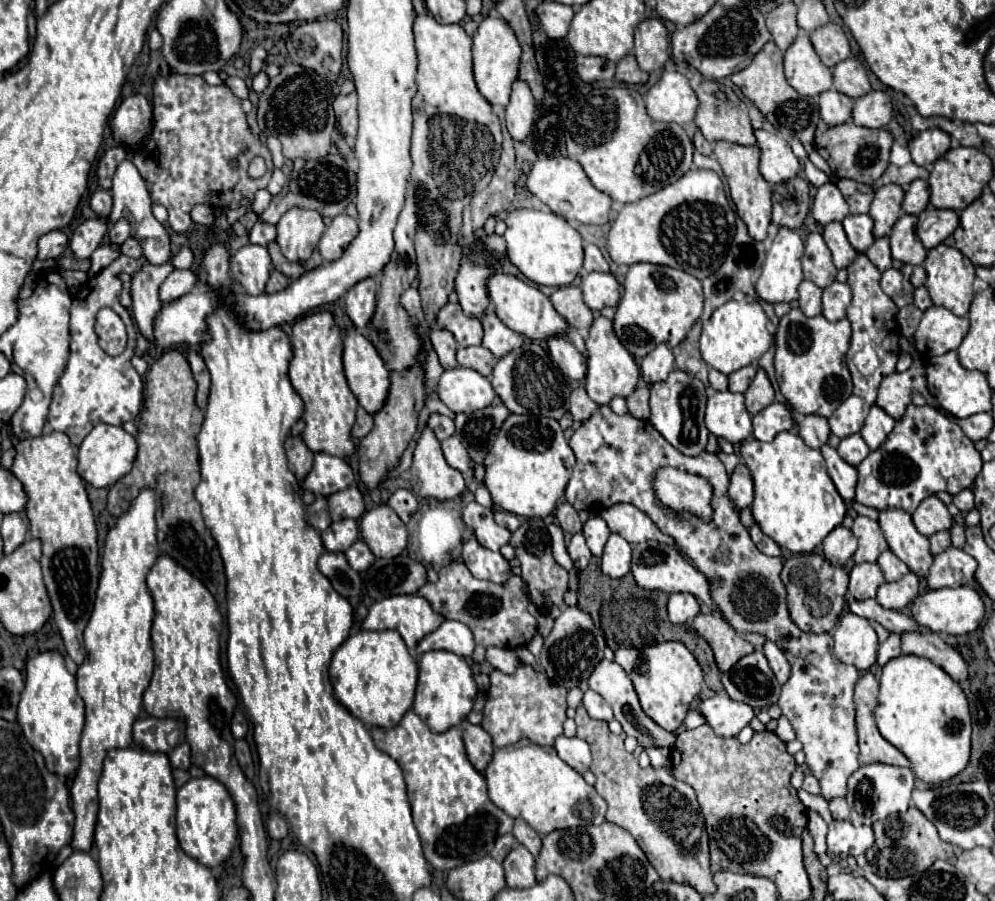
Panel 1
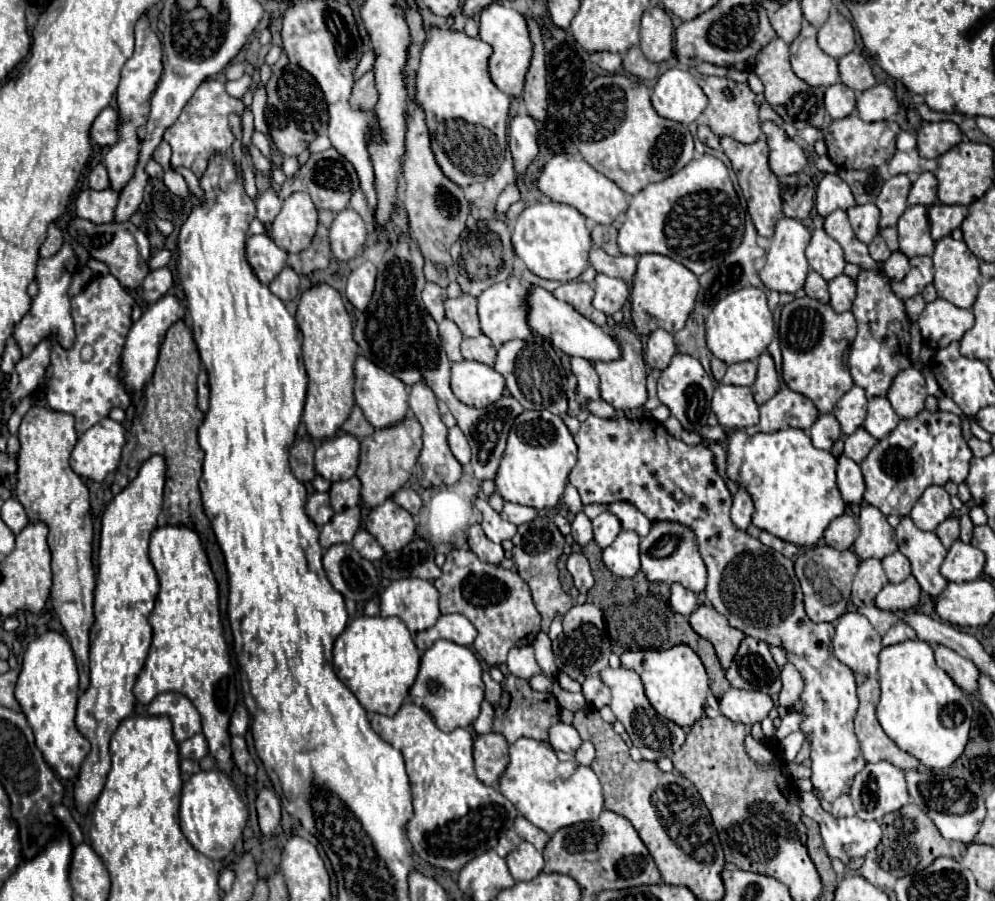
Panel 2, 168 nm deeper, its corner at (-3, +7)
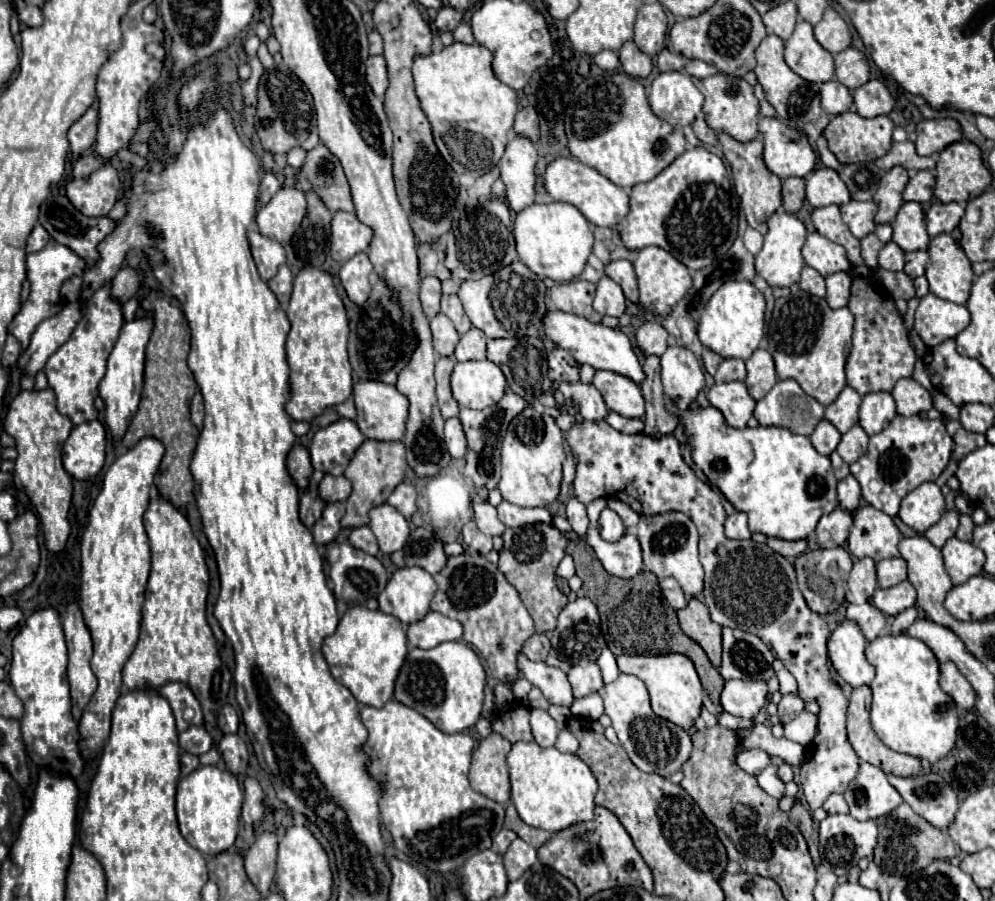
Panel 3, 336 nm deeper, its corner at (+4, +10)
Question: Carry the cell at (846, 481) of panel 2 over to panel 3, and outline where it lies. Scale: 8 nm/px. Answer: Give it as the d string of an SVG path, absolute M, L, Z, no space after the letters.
M854 475L838 481L838 501L848 511L856 511L860 507L860 483Z

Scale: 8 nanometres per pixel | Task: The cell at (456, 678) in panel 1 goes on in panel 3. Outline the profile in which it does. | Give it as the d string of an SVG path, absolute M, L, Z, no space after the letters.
M446 641L434 649L410 649L396 679L394 697L428 717L442 733L458 733L472 727L482 709L486 675L478 655L464 641Z

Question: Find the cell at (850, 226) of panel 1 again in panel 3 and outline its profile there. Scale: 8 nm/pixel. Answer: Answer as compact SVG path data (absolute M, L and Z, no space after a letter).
M850 201L840 207L844 223L850 227L852 235L856 239L864 239L868 233L874 231L874 215L876 215L876 203L874 201Z

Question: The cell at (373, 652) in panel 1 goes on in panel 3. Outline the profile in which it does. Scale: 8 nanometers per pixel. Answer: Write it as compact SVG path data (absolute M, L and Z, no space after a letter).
M356 605L342 615L334 635L324 639L322 653L332 677L346 685L358 703L380 709L394 695L394 683L408 653L406 645L404 627L396 617Z

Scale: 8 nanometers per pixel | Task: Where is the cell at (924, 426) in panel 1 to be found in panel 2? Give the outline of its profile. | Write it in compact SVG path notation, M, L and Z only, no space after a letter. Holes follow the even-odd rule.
M923 410L917 418L901 420L897 428L883 440L875 440L865 428L845 438L845 456L861 466L865 476L865 502L879 508L883 514L907 516L919 496L931 484L943 486L945 482L961 484L967 478L969 462L973 458L967 442L961 436L961 420L951 412L931 414ZM877 444L877 446L875 446ZM875 446L875 448L873 448ZM873 448L873 450L871 450Z

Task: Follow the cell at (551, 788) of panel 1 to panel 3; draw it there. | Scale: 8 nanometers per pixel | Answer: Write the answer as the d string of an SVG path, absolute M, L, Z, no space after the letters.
M518 741L512 745L508 753L510 767L510 801L516 807L520 819L532 827L556 833L566 829L568 825L590 821L594 817L594 795L596 795L596 779L588 765L580 759L580 779L560 779L558 761L562 753L558 749L544 749L536 741L524 743Z

